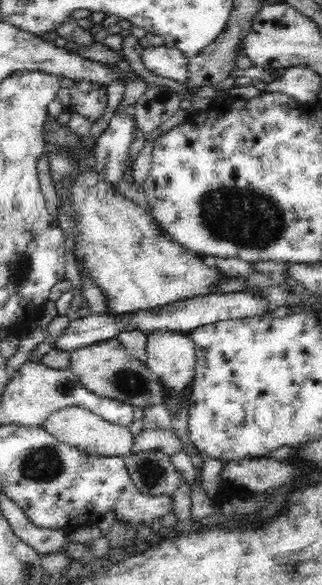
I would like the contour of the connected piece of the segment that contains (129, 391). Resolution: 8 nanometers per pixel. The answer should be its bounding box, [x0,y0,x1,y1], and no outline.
[40,337,166,407]

